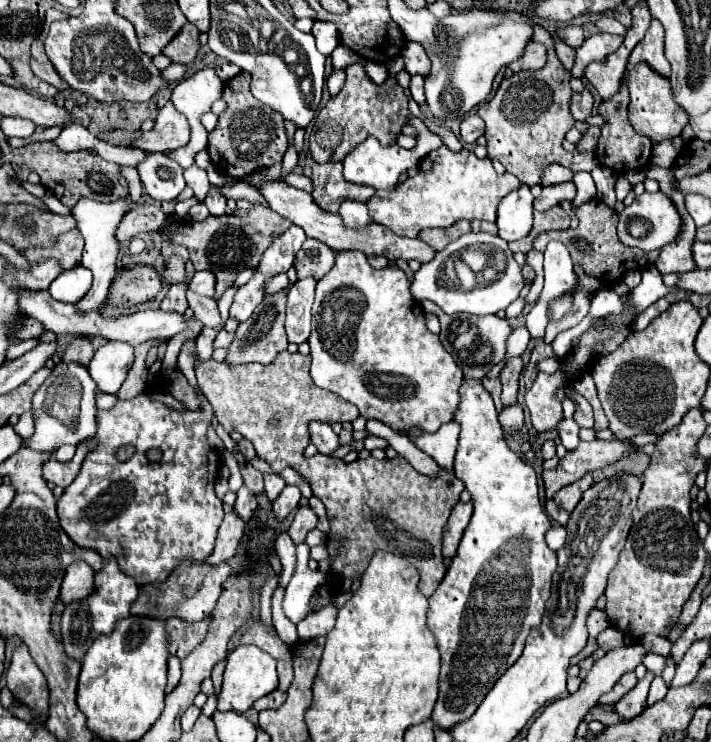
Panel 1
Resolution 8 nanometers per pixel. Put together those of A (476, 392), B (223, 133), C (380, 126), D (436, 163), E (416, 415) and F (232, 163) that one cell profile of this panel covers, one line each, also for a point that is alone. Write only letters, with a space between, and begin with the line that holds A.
A
B F
C
D
E

